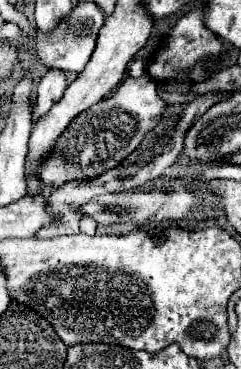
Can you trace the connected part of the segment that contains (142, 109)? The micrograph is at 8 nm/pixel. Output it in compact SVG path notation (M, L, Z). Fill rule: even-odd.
M147 74L141 78L129 76L117 92L99 100L87 112L81 112L79 118L71 122L67 132L63 132L55 152L47 158L43 170L39 172L43 184L51 188L73 178L85 180L87 176L99 176L107 168L113 168L143 142L151 128L161 122L167 106L169 104L155 94L155 80L149 80Z

